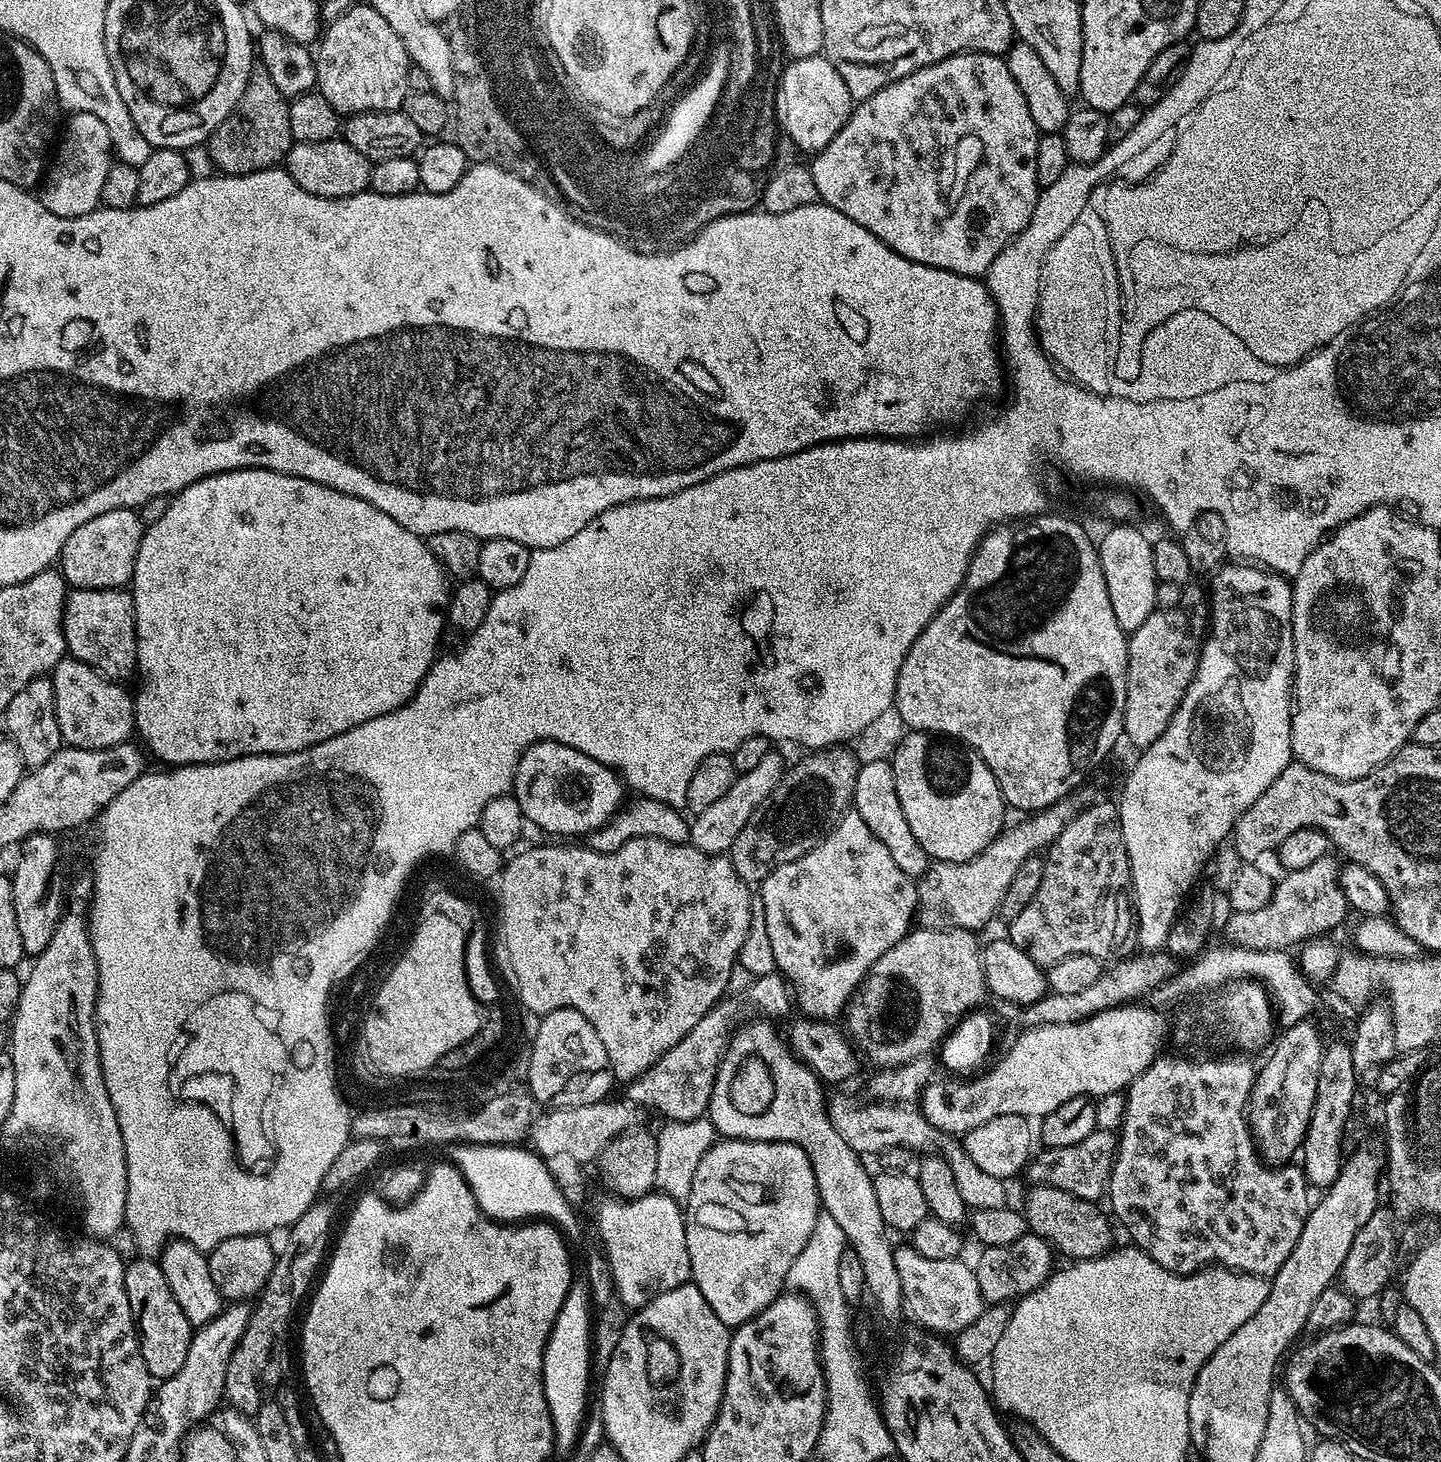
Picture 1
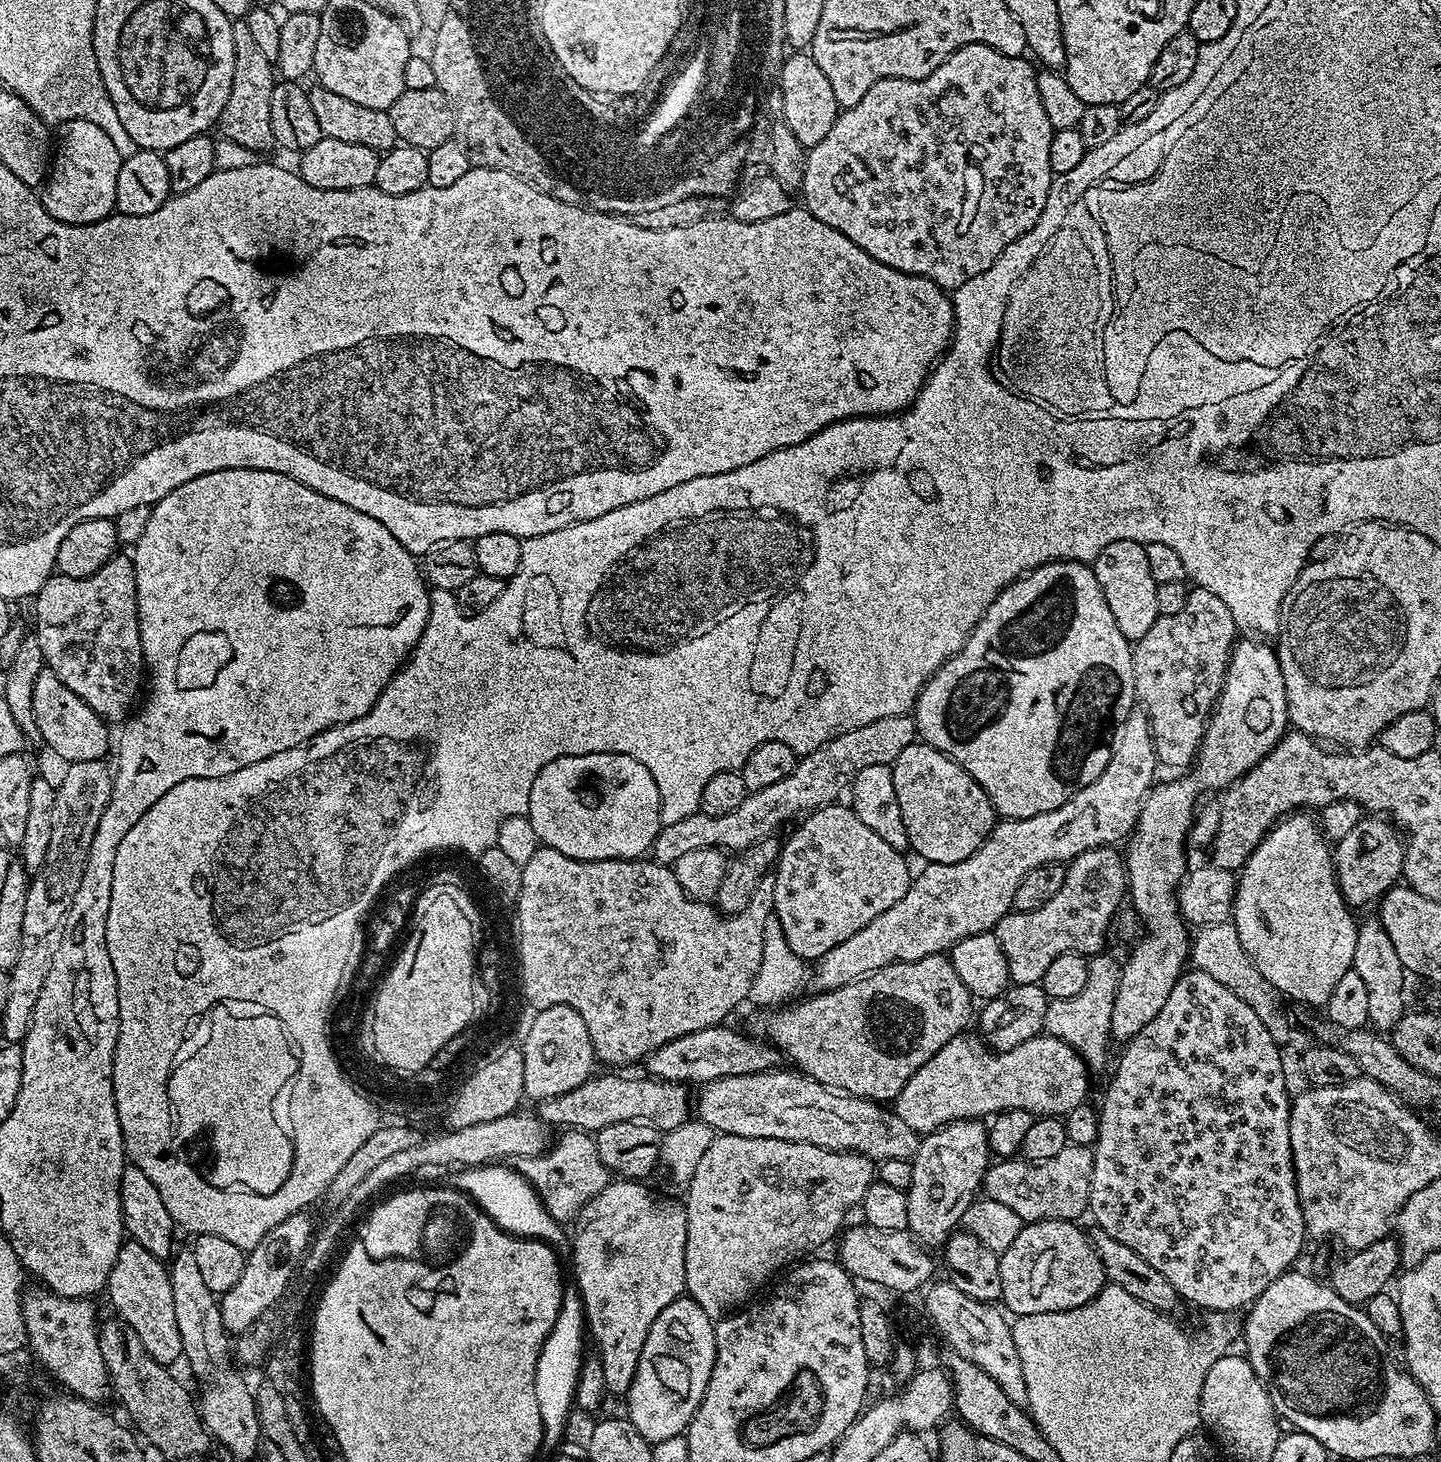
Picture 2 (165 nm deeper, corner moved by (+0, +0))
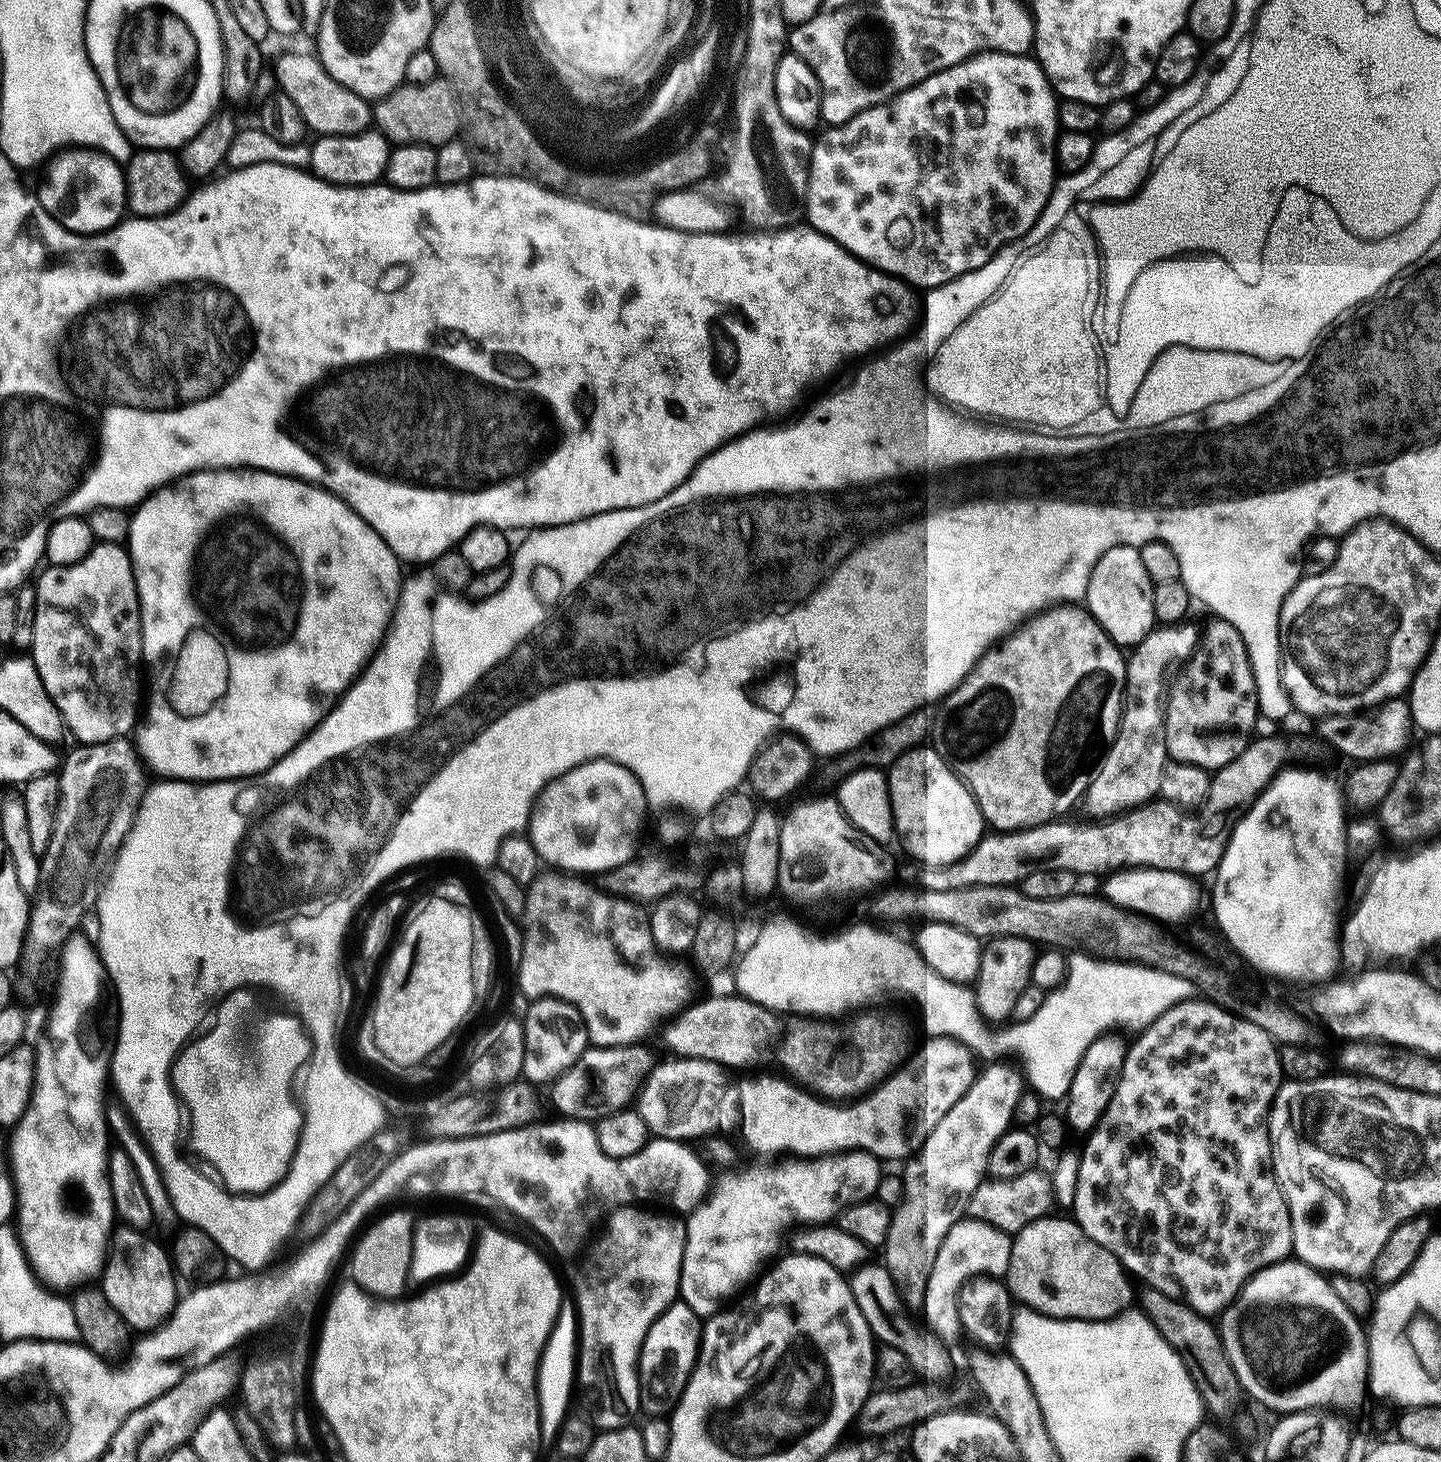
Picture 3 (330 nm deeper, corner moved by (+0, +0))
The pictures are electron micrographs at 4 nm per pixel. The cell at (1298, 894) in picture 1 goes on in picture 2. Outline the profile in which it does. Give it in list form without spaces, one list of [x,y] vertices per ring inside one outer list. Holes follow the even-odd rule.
[[[1361,818],[1346,838],[1335,841],[1334,867],[1340,893],[1349,906],[1359,910],[1371,900],[1372,903],[1379,901],[1388,889],[1398,883],[1404,870],[1404,840],[1401,833],[1387,819]]]

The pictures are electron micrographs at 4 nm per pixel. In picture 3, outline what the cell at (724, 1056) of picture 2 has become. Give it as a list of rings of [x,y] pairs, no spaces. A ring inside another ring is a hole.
[[[641,1043],[623,1044],[613,1048],[588,1046],[573,1065],[553,1080],[552,1104],[561,1117],[569,1120],[595,1122],[606,1114],[629,1107],[637,1096],[640,1083],[651,1071],[654,1058]]]

